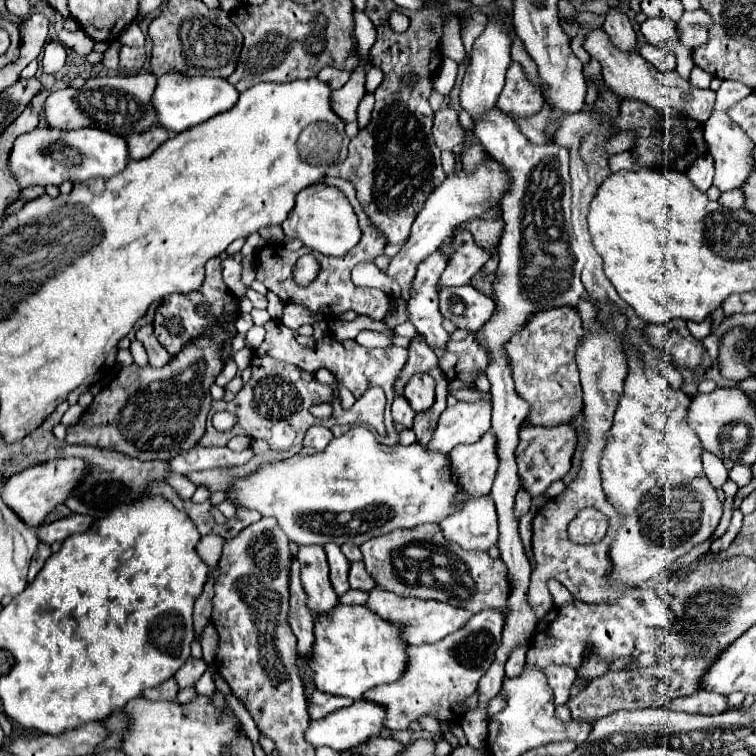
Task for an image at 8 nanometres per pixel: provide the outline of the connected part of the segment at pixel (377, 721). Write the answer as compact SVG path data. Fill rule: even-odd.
M356 700L352 706L348 708L340 708L332 714L328 714L324 720L312 720L306 732L306 740L312 746L330 746L334 750L348 750L352 746L358 746L370 738L376 738L380 734L386 732L386 724L384 724L384 706L382 704L374 704L370 700Z

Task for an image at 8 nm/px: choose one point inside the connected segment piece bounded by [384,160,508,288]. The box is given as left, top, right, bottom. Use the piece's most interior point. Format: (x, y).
(460, 197)

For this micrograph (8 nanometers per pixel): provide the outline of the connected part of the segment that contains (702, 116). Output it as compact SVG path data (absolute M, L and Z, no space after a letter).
M592 28L590 32L586 32L584 50L590 54L590 58L596 58L602 64L604 82L616 96L642 100L642 102L654 106L660 112L676 110L676 112L688 114L688 116L692 116L694 120L700 120L700 122L704 122L710 116L712 104L714 104L714 98L716 98L716 94L712 90L694 88L692 84L684 82L676 72L668 72L668 74L658 72L636 50L630 50L630 52L618 50L614 46L614 42L610 40L610 36L604 32L604 28Z

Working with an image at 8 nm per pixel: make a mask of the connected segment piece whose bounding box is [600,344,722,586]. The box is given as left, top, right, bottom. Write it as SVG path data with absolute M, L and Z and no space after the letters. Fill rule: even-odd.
M624 344L624 352L630 364L630 372L624 384L624 394L616 408L612 428L606 434L606 446L600 460L600 476L602 488L608 502L622 516L624 524L618 530L612 546L610 560L612 568L608 580L612 586L640 586L648 580L656 578L664 570L668 570L678 558L688 554L694 546L704 544L714 534L720 518L722 518L722 502L716 494L716 488L708 482L702 470L702 444L692 428L688 428L688 406L690 398L682 390L674 390L668 386L666 378L648 370L638 356ZM708 508L708 522L698 522ZM642 516L664 516L664 522L642 522Z

